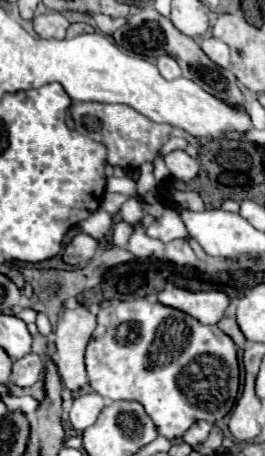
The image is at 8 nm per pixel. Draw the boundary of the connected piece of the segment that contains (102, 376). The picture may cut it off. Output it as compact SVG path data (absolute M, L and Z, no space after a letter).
M132 299L106 305L98 313L98 327L86 347L86 371L90 387L114 401L138 401L154 421L158 435L176 439L194 421L220 421L236 403L240 387L240 367L236 343L212 325L202 325L194 317L160 301Z

